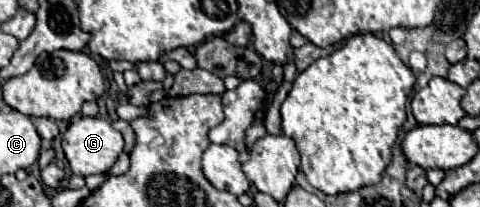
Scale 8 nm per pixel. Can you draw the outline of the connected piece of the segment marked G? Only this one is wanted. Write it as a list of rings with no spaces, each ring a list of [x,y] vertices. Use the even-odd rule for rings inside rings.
[[[80,115],[72,119],[70,127],[62,135],[62,149],[68,159],[68,165],[74,175],[82,175],[82,177],[106,173],[116,163],[118,155],[122,153],[122,147],[124,147],[122,135],[106,119],[98,119],[98,117]]]

